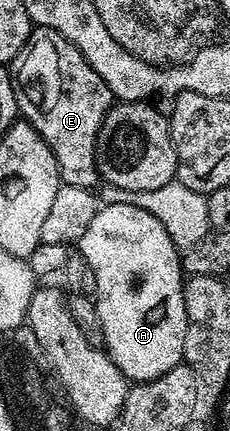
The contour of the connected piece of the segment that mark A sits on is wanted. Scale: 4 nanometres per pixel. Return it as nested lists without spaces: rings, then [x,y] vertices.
[[[108,204],[97,207],[94,218],[90,226],[86,226],[86,234],[78,241],[78,252],[82,257],[83,263],[92,271],[92,276],[96,279],[96,296],[94,303],[97,318],[100,322],[101,332],[104,335],[103,347],[106,349],[109,358],[118,366],[118,370],[129,382],[143,382],[153,380],[162,374],[166,374],[184,359],[184,343],[186,342],[186,330],[188,329],[188,319],[186,318],[186,302],[184,301],[184,286],[186,276],[180,273],[180,256],[181,253],[176,247],[176,243],[166,234],[162,222],[153,212],[148,211],[147,207],[136,204]]]

